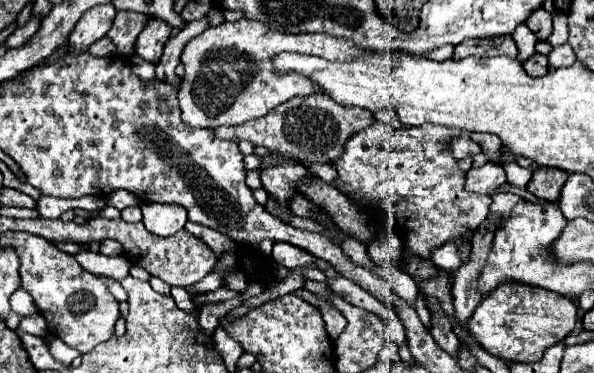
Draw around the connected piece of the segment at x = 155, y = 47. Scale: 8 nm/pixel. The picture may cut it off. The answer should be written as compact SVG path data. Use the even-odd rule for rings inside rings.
M150 18L146 28L140 32L136 40L136 54L146 62L158 64L164 52L164 44L170 38L170 32L172 32L172 26L168 26L164 20Z

